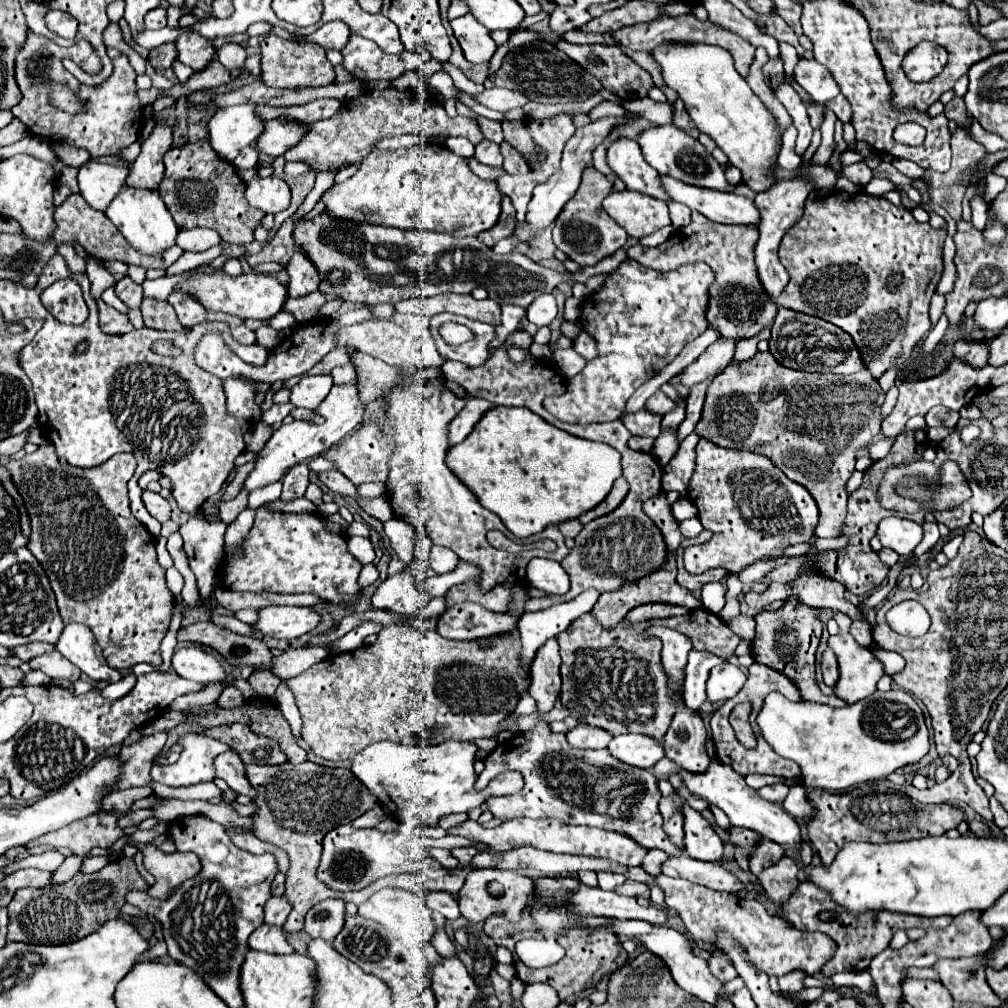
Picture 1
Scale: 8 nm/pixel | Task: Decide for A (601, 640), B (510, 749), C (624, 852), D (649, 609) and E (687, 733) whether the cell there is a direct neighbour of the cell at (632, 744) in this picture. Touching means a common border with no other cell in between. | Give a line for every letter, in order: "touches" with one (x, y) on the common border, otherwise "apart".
A: touches (639, 732)
B: touches (626, 762)
C: apart
D: apart
E: touches (663, 747)

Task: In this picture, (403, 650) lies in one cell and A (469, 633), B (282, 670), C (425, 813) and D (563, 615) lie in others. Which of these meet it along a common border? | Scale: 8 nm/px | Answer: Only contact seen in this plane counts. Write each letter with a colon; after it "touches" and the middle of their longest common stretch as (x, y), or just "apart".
A: touches (473, 640)
B: touches (308, 668)
C: touches (410, 744)
D: touches (518, 655)

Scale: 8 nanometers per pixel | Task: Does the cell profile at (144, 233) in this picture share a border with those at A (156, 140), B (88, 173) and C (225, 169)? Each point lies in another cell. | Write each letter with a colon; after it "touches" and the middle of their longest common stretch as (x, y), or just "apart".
A: touches (141, 189)
B: touches (114, 198)
C: touches (168, 211)

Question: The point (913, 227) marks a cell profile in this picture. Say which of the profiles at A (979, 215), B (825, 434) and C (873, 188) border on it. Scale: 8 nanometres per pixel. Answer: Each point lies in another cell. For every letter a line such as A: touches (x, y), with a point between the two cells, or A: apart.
A: apart
B: touches (871, 374)
C: touches (870, 194)

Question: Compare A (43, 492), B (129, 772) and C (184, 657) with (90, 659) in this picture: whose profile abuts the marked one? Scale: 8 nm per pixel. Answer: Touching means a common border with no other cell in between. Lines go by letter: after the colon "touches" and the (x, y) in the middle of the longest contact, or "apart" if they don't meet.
A: touches (96, 643)
B: apart
C: apart

